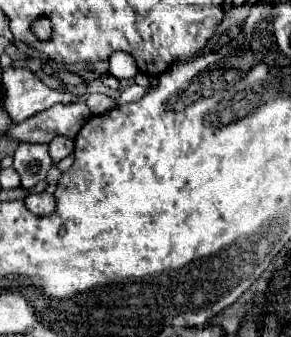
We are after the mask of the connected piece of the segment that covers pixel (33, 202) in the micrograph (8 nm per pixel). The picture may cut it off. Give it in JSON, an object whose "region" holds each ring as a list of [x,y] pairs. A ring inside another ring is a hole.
{"region":[[[30,194],[26,196],[26,208],[32,212],[32,214],[38,214],[38,216],[44,216],[44,214],[52,214],[54,208],[56,208],[56,200],[52,194]]]}

